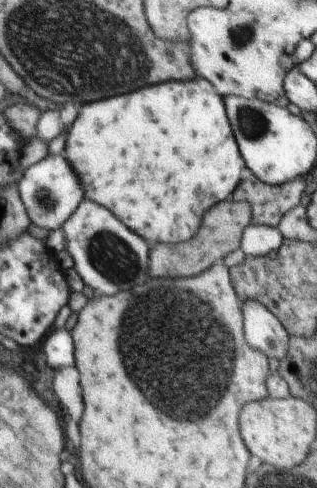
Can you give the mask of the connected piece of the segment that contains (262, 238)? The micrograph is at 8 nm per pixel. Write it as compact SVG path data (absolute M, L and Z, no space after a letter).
M251 223L241 236L240 248L245 257L265 255L272 249L279 249L283 240L278 227Z

